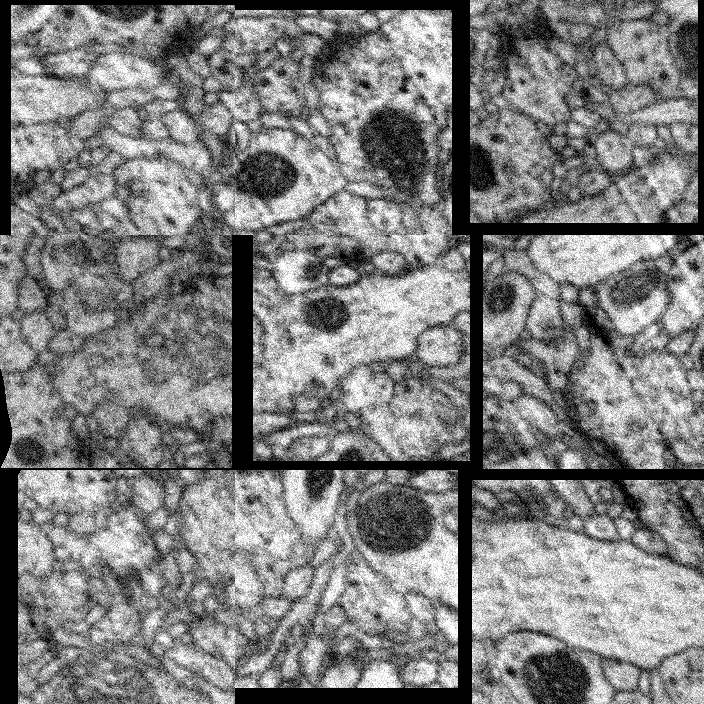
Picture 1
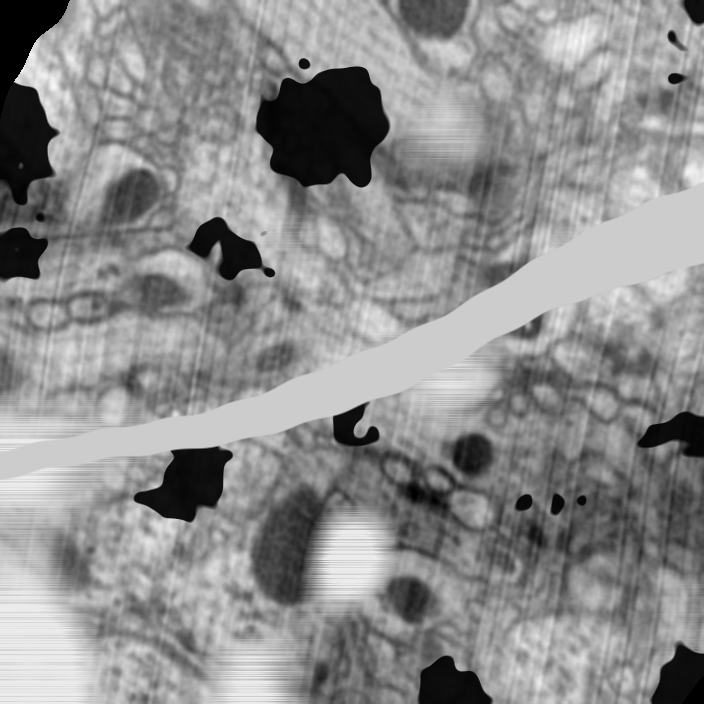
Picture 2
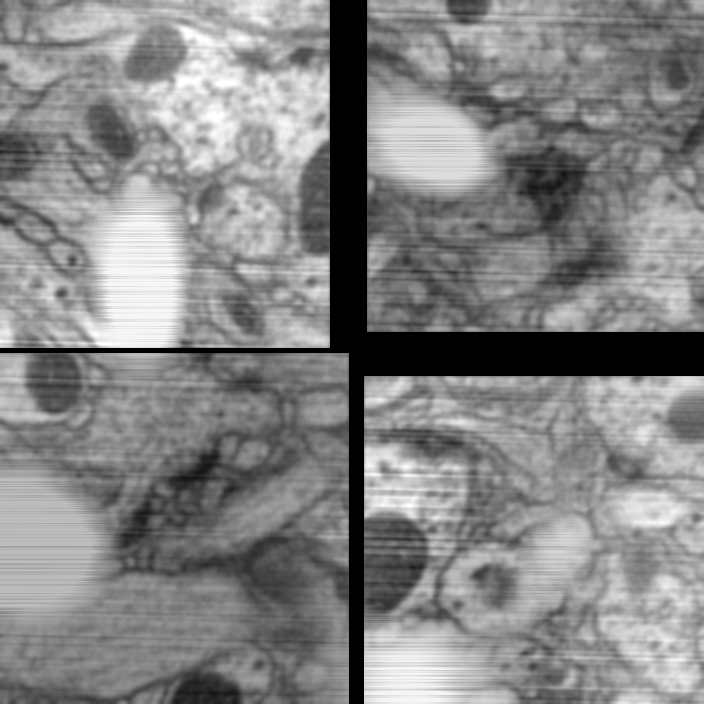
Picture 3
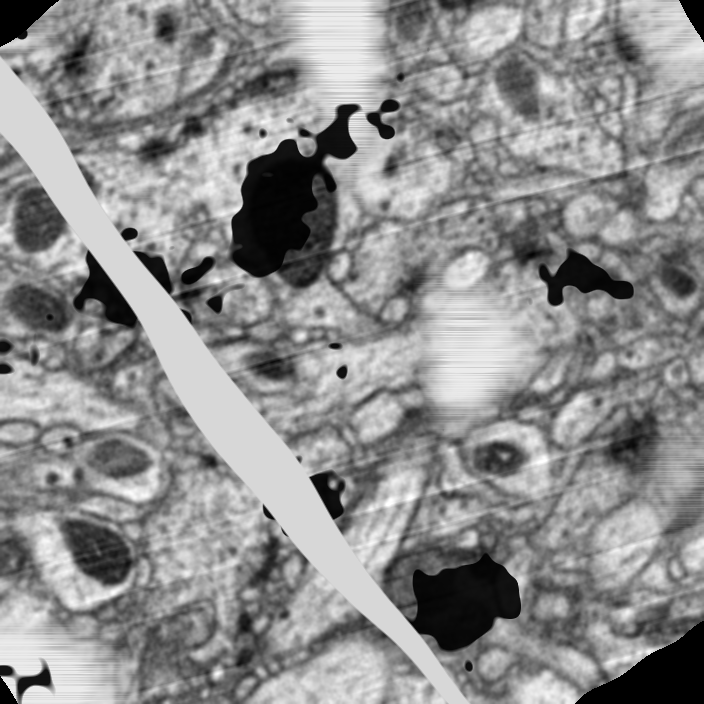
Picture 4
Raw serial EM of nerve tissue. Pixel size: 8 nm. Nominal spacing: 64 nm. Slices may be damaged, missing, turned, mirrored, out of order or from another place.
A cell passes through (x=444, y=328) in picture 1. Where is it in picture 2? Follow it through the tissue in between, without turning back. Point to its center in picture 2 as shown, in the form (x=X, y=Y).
(x=372, y=319)

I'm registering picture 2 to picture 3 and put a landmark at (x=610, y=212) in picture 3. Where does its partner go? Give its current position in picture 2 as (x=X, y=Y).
(x=701, y=352)

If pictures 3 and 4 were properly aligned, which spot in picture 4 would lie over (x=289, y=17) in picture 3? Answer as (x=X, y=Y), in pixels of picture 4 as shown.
(x=163, y=95)

